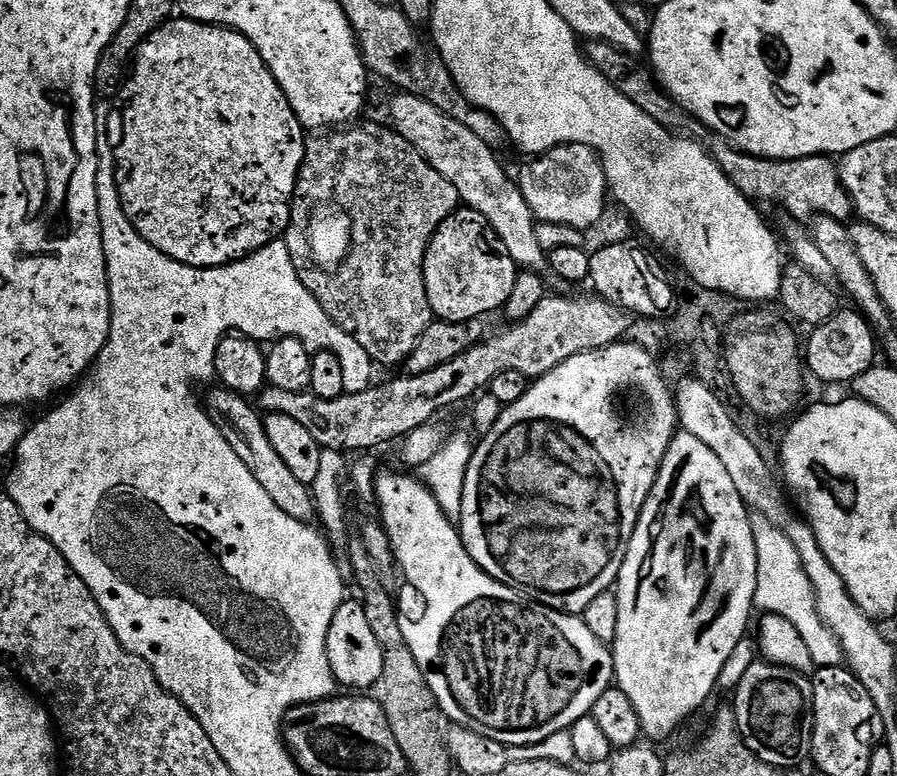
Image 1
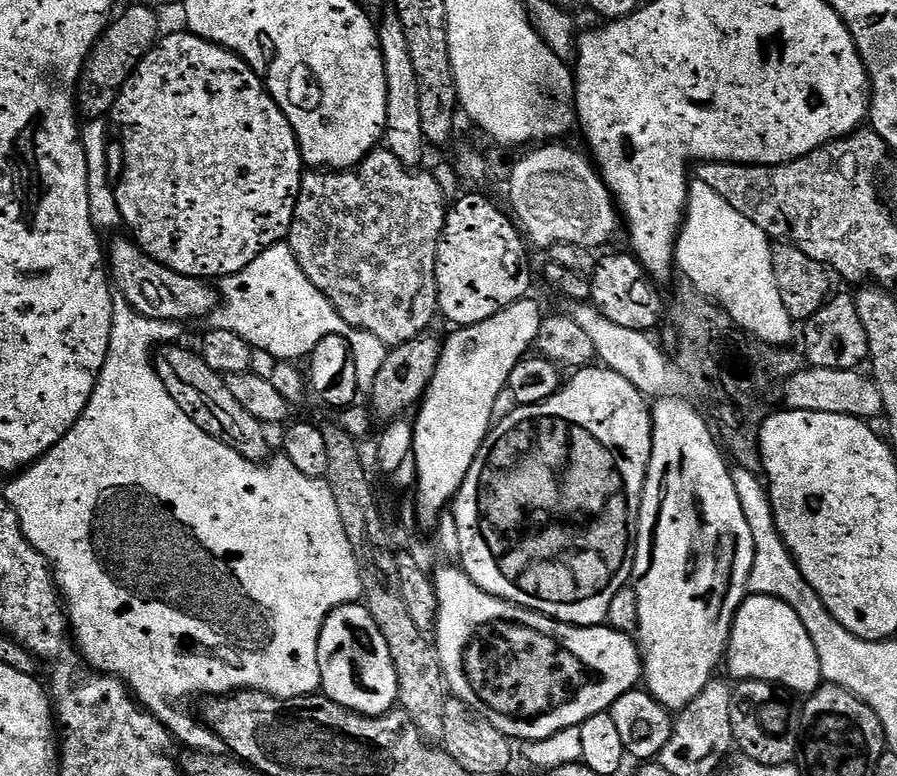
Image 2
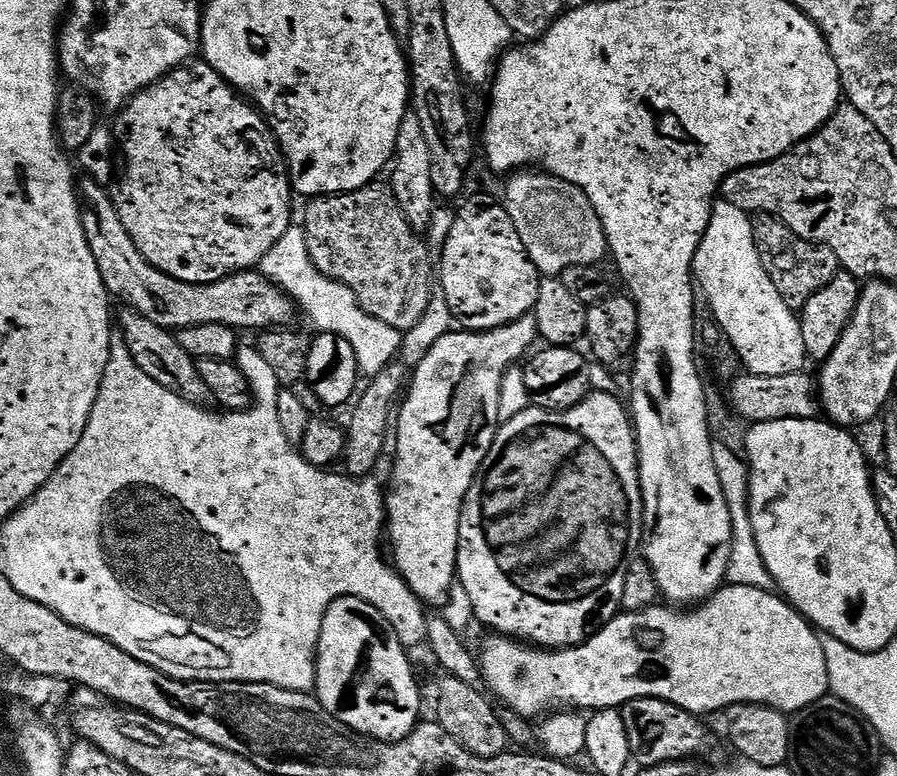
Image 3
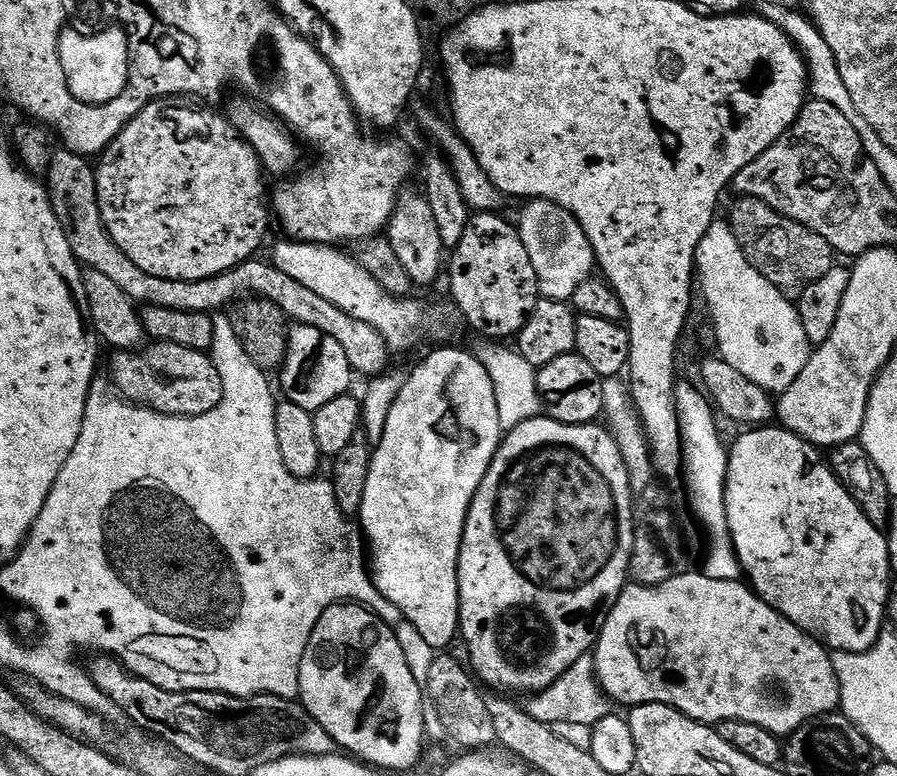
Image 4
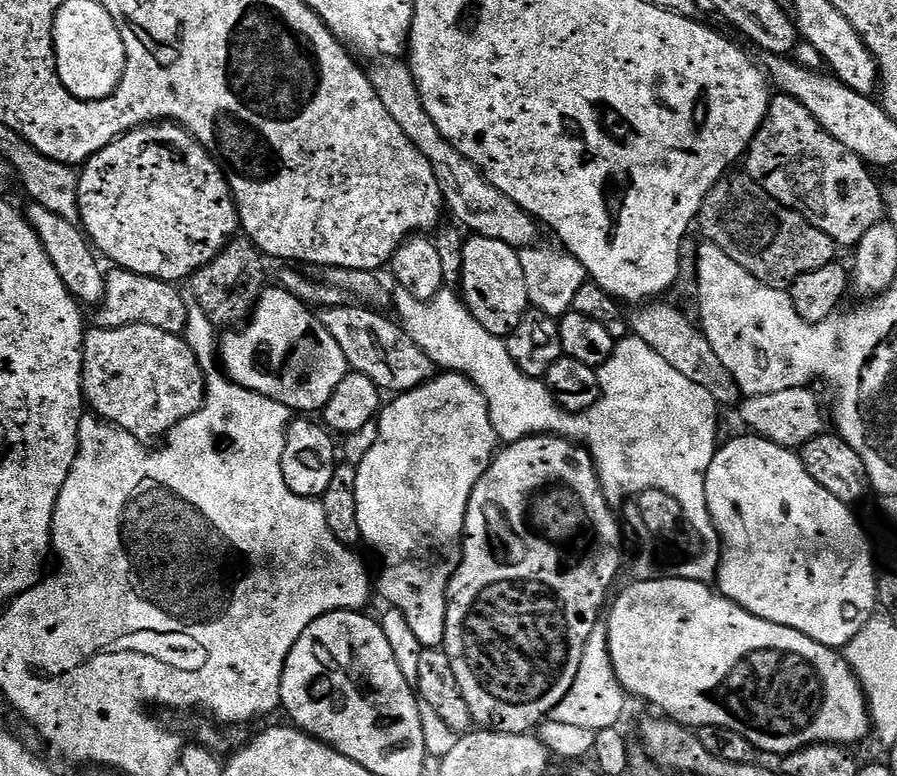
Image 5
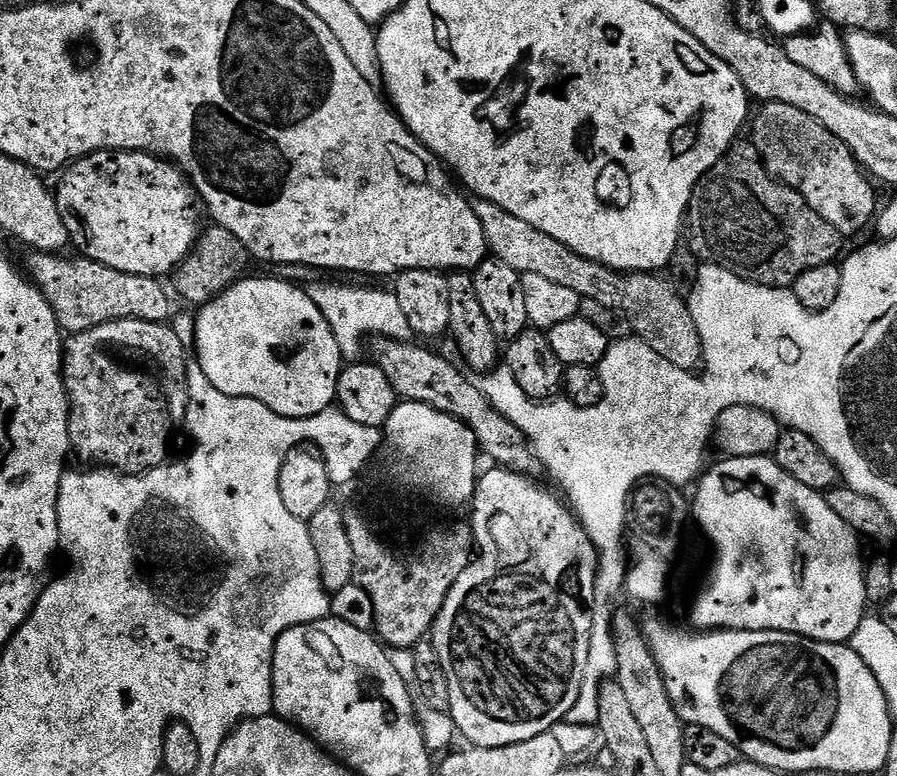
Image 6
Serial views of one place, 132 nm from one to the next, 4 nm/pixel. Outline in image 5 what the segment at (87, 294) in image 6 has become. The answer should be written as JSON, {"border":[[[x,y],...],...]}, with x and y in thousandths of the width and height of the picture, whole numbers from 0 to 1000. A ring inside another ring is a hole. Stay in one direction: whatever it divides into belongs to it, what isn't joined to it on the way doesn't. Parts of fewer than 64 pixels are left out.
{"border":[[[125,348],[116,357],[118,374],[106,398],[108,423],[135,423],[146,418],[162,418],[176,420],[176,425],[185,425],[185,430],[205,433],[212,423],[212,402],[210,407],[211,388],[200,376],[195,365],[176,358],[167,358],[158,353]]]}

